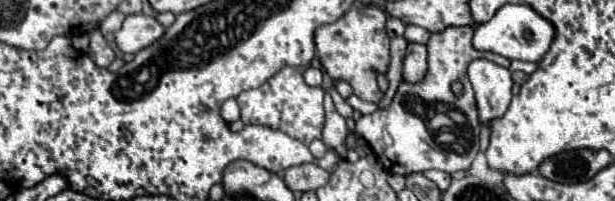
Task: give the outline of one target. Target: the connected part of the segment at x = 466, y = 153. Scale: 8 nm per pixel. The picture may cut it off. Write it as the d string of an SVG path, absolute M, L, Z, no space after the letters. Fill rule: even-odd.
M449 26L443 32L431 34L427 42L427 56L429 56L429 68L425 72L425 78L421 82L401 82L391 104L375 110L373 114L361 116L355 122L357 134L371 146L379 162L385 166L391 174L413 174L413 172L425 172L425 170L443 170L447 174L467 170L473 162L473 158L479 152L479 114L475 104L475 94L469 84L469 78L465 74L469 62L475 58L475 48L471 44L475 28L473 26ZM453 82L463 82L463 96L455 96L451 90Z

